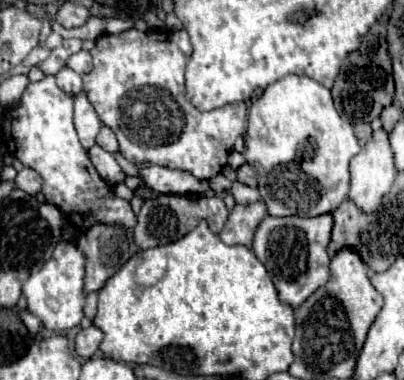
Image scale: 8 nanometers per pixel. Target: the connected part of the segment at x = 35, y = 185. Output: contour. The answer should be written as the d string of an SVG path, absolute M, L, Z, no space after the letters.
M22 168L16 176L16 186L26 194L38 194L42 190L42 178L32 168Z

